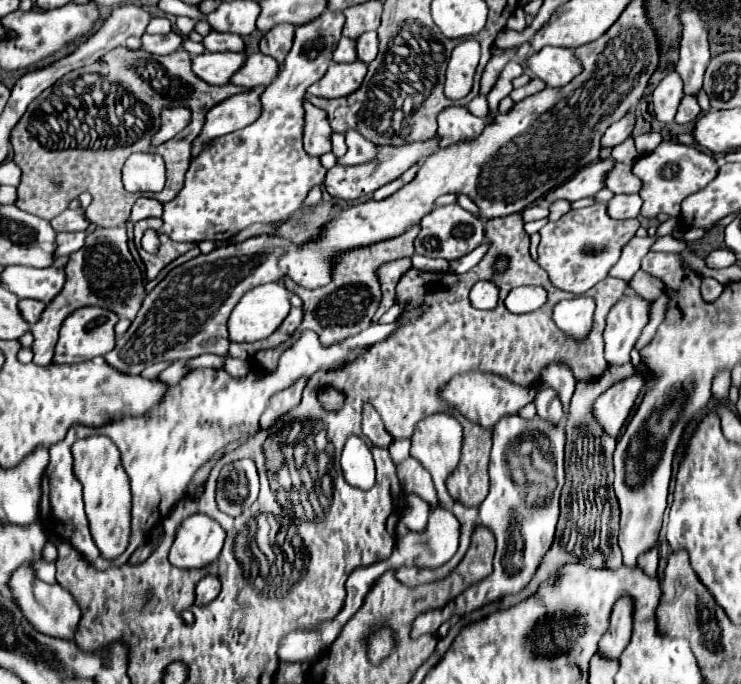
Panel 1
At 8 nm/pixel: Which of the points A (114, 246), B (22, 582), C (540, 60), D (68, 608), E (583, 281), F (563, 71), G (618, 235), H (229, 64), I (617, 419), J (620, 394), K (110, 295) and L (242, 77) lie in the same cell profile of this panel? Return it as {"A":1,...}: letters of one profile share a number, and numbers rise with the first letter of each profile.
{"A":1,"B":2,"C":3,"D":2,"E":4,"F":3,"G":4,"H":5,"I":6,"J":6,"K":1,"L":7}

